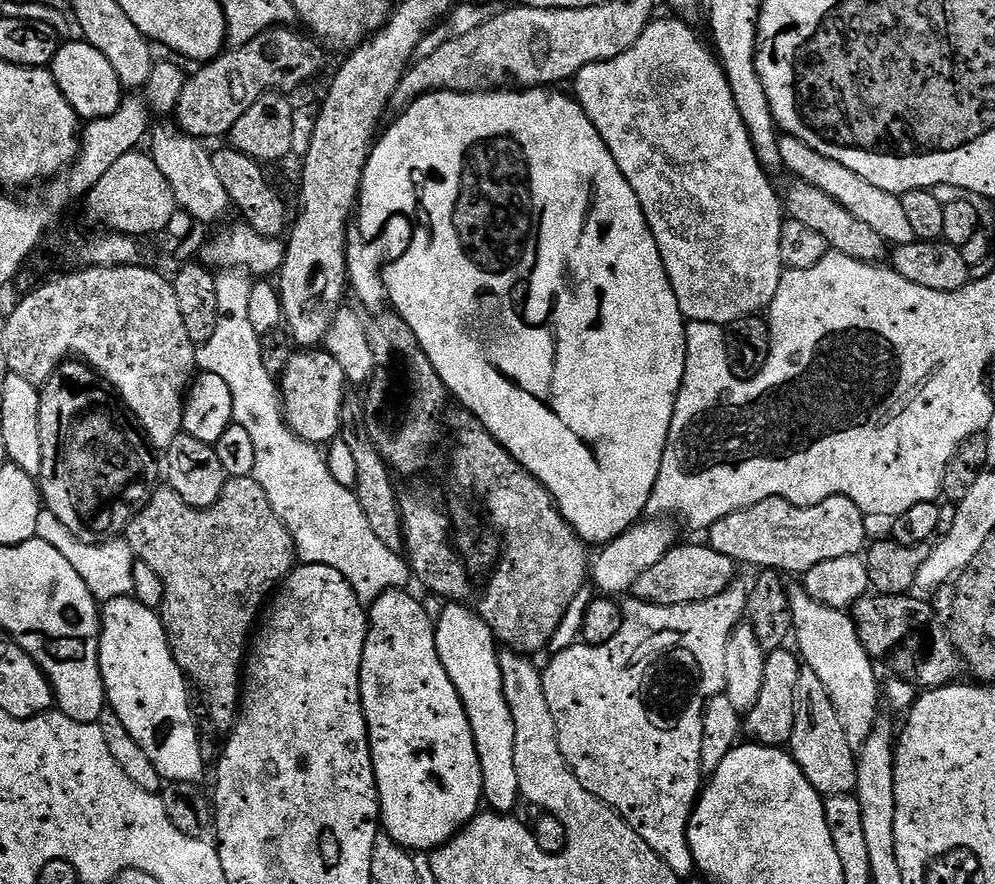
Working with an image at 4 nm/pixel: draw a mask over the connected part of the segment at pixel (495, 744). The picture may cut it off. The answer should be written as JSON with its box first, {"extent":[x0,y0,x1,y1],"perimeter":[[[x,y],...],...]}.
{"extent":[435,602,522,814],"perimeter":[[[448,602],[443,605],[440,617],[435,617],[436,645],[438,658],[460,695],[462,706],[470,722],[470,730],[474,734],[474,746],[478,750],[478,762],[482,766],[483,803],[491,811],[501,814],[512,814],[517,810],[516,803],[521,803],[522,797],[518,786],[518,769],[514,767],[514,718],[510,714],[510,706],[506,702],[506,694],[502,690],[502,670],[500,669],[500,652],[496,635],[486,626],[475,607],[467,608],[464,602]]]}

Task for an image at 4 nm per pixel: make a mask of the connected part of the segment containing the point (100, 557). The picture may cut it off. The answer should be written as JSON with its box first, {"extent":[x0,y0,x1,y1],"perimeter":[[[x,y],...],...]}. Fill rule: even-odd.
{"extent":[38,510,137,602],"perimeter":[[[47,510],[41,511],[38,536],[50,546],[54,546],[58,554],[62,554],[62,558],[66,558],[66,562],[70,562],[70,566],[78,570],[78,578],[86,582],[88,589],[96,595],[97,601],[107,602],[133,595],[132,570],[137,559],[133,556],[127,539],[109,538],[105,544],[87,544],[82,542],[80,536],[66,530],[66,526],[62,526],[62,522],[58,522],[58,518],[54,518],[54,514]]]}

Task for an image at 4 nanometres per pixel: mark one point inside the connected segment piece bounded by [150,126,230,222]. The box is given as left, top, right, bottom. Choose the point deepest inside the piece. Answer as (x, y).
(189, 168)

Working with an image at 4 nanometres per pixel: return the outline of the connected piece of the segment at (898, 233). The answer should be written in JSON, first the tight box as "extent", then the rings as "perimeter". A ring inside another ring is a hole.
{"extent":[779,134,916,245],"perimeter":[[[784,134],[779,139],[781,165],[785,169],[788,167],[795,179],[810,182],[818,190],[822,190],[822,194],[826,194],[834,202],[850,210],[854,218],[859,218],[862,222],[866,222],[866,226],[871,226],[889,245],[911,244],[916,239],[914,228],[906,219],[906,210],[902,210],[902,202],[897,193],[878,190],[878,186],[854,174],[854,170],[846,170],[846,166],[810,150],[810,146],[806,146],[798,138]]]}

